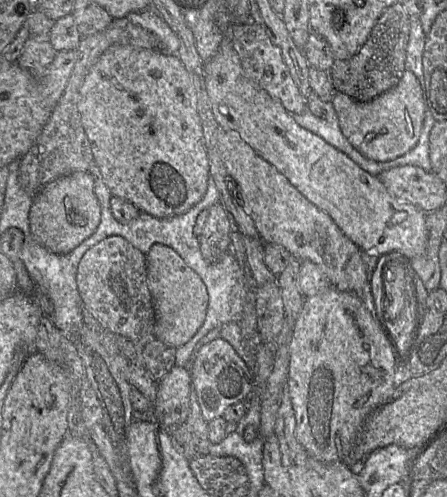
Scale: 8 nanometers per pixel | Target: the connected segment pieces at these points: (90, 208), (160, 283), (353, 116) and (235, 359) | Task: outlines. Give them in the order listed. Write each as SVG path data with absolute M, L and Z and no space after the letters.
M77 171L46 184L33 198L30 229L36 240L55 254L66 254L88 238L100 222L100 204L88 171Z
M154 243L146 260L147 283L155 314L154 333L161 342L177 348L188 342L203 324L208 303L206 286L180 255L165 244Z
M405 70L398 84L368 102L357 102L335 91L332 104L340 129L348 141L366 158L387 161L412 149L418 142L424 121L422 88L415 74Z
M221 337L201 347L191 366L190 375L201 414L206 422L223 416L224 411L232 404L244 401L253 387L253 371L231 344Z

